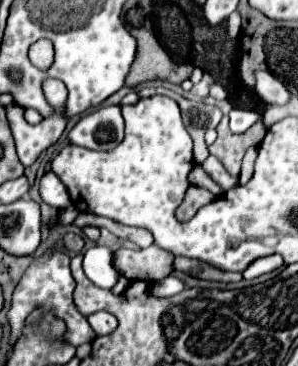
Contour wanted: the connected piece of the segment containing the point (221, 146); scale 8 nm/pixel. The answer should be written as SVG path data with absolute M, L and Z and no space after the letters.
M223 117L221 123L217 125L217 139L213 145L209 145L209 153L215 155L233 177L239 177L241 159L243 159L245 151L249 147L257 147L263 141L265 133L267 133L265 125L261 121L257 121L245 133L235 135L229 131L229 119Z

